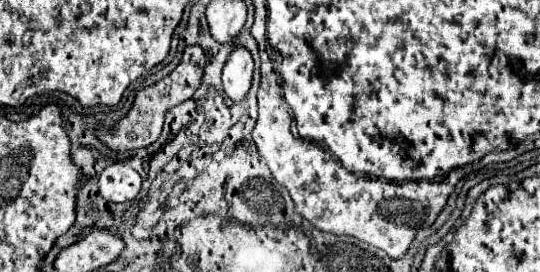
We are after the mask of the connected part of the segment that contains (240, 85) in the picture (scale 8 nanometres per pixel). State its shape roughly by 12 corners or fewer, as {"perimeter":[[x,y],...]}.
{"perimeter":[[233,47],[223,67],[223,89],[243,101],[253,75],[251,53]]}

